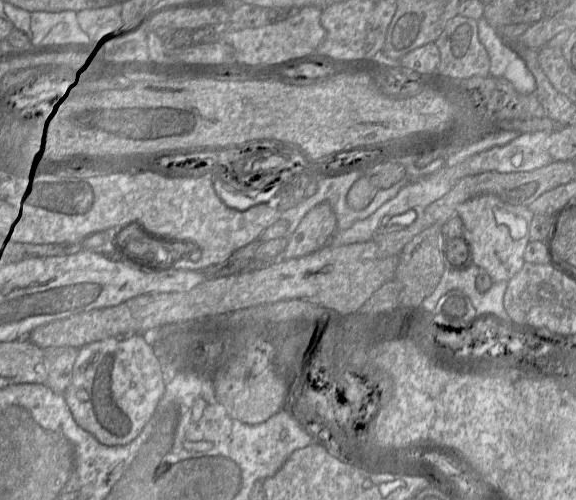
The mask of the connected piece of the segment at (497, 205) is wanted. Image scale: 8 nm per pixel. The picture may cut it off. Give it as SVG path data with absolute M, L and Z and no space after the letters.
M483 194L456 207L464 225L464 235L472 251L472 262L490 276L492 283L509 281L523 267L524 252L530 242L529 229L534 214L528 206L511 205L495 195Z

